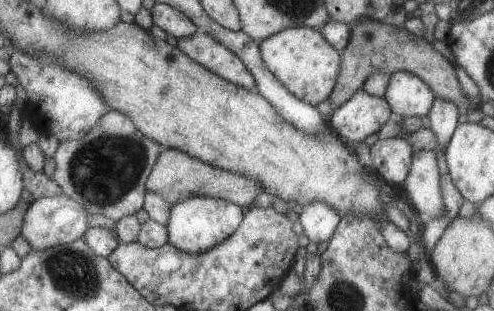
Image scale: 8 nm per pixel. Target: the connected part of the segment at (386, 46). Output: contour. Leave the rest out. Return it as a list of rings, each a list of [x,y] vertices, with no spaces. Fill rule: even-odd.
[[[361,17],[350,28],[350,35],[346,47],[340,53],[340,71],[331,94],[328,96],[334,110],[353,96],[356,90],[362,88],[362,84],[371,71],[386,72],[390,75],[393,71],[407,71],[418,76],[429,85],[434,95],[454,102],[459,112],[466,112],[473,104],[463,95],[453,66],[433,45],[411,34],[407,29],[386,25],[385,23]]]

